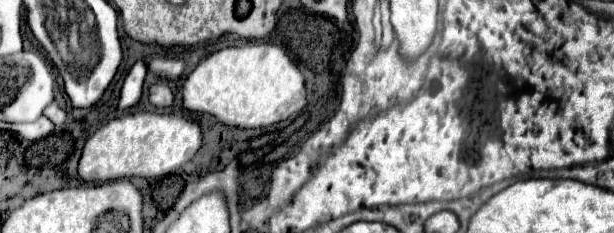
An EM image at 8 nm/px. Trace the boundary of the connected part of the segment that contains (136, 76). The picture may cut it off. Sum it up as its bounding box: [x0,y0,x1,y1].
[118,60,146,110]

